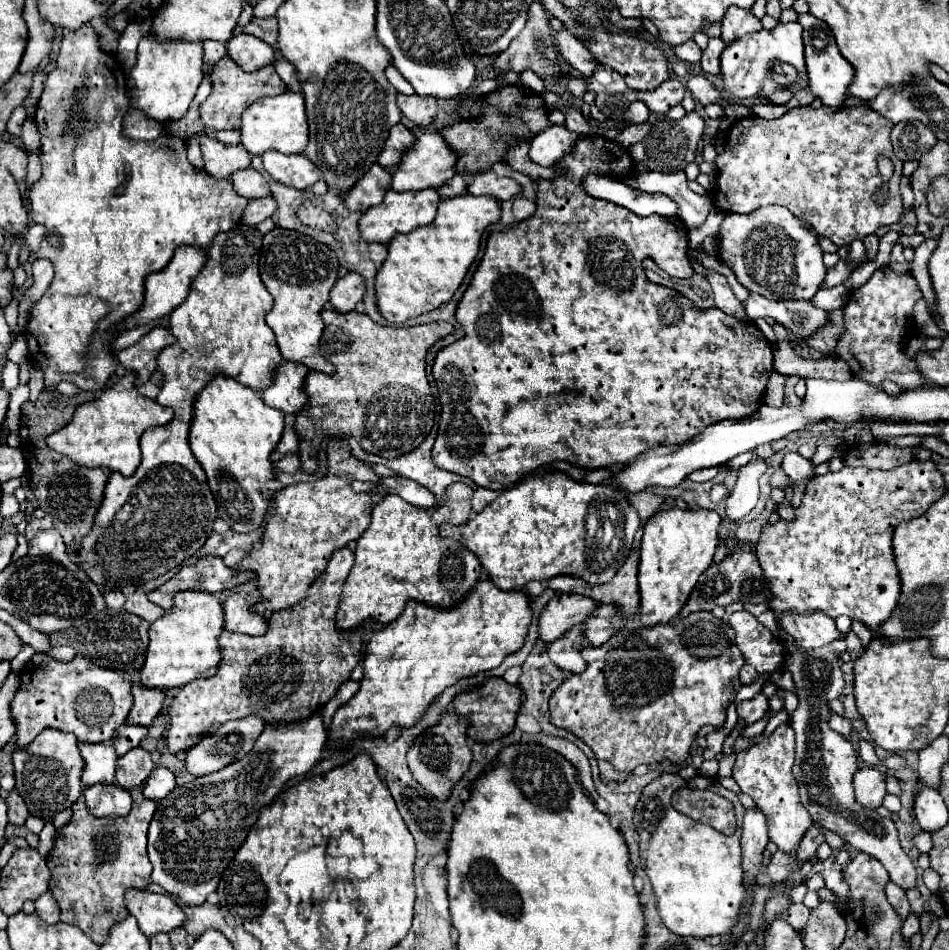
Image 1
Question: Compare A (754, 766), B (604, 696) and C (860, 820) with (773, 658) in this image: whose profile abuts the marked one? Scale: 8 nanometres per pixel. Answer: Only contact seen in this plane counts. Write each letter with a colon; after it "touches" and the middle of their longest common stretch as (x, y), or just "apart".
A: apart
B: touches (739, 650)
C: touches (784, 656)

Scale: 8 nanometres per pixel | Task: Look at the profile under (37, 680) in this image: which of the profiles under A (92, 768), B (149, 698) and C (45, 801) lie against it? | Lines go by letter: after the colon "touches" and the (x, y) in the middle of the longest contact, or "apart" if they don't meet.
A: touches (94, 742)
B: touches (132, 702)
C: touches (51, 728)

